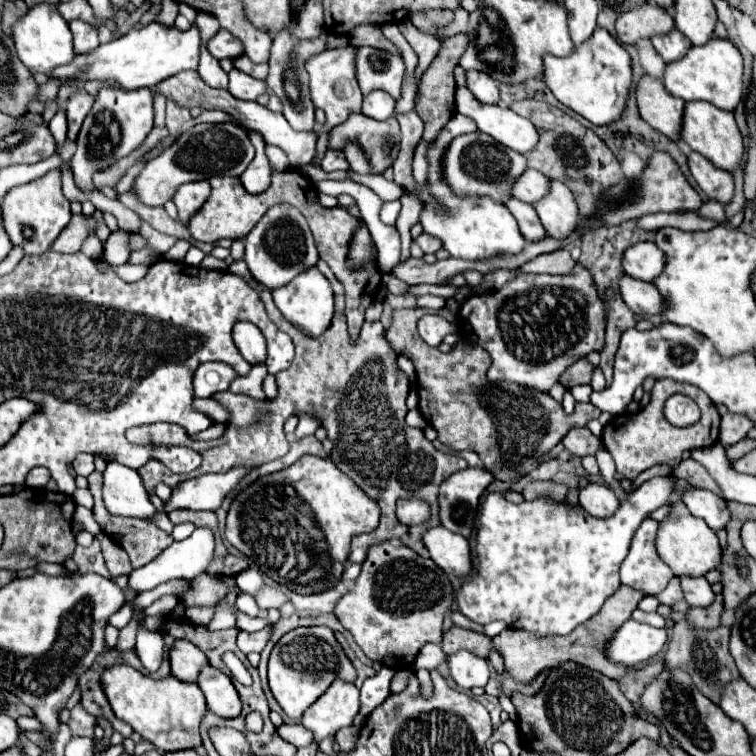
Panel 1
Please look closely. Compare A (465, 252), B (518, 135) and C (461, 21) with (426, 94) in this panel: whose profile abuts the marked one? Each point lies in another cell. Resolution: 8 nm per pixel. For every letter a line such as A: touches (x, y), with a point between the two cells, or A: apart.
A: touches (442, 127)
B: touches (453, 100)
C: touches (453, 36)

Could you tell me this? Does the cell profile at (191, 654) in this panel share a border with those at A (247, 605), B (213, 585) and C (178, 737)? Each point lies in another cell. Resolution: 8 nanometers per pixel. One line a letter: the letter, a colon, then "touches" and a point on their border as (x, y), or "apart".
A: apart
B: apart
C: touches (181, 679)

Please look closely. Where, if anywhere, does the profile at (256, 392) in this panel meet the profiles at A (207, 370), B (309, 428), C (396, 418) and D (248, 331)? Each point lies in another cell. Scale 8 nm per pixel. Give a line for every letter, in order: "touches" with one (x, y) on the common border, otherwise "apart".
A: touches (231, 382)
B: apart
C: touches (247, 395)
D: touches (256, 363)

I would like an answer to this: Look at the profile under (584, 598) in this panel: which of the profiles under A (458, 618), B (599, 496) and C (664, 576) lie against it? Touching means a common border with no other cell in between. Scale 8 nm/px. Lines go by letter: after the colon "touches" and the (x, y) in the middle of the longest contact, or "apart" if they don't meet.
A: touches (469, 618)
B: touches (598, 516)
C: touches (628, 550)

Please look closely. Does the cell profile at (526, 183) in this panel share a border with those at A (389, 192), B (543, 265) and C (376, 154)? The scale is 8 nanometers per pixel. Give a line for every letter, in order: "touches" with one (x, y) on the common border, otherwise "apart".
A: apart
B: apart
C: apart

